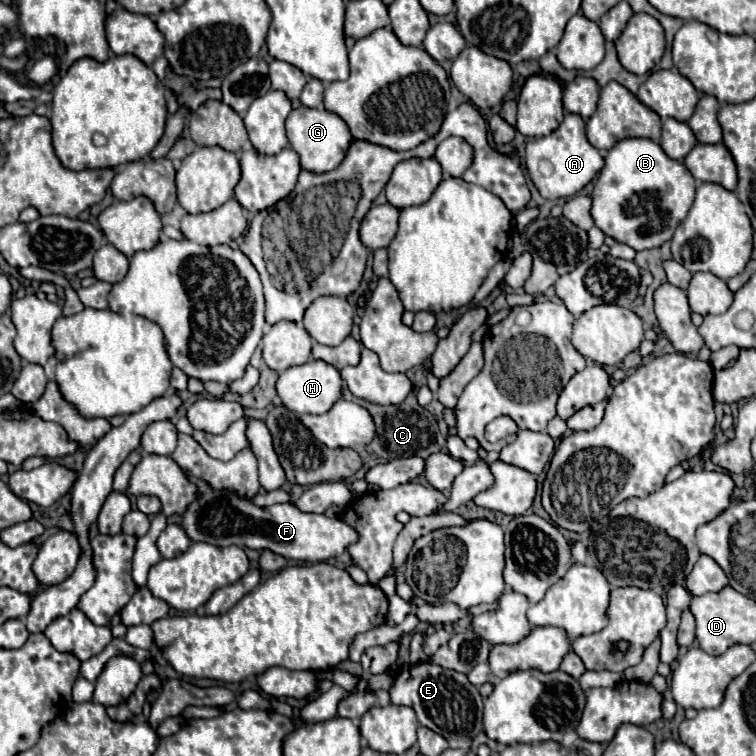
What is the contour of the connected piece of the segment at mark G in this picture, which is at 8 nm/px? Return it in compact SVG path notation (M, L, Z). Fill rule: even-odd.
M294 108L286 118L286 134L292 148L300 156L300 166L310 172L330 172L340 166L346 156L346 150L352 142L352 134L348 132L348 124L340 120L340 116L324 110L324 108Z

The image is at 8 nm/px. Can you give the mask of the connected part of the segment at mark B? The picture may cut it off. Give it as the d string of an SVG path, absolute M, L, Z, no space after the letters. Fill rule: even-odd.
M626 138L608 152L606 164L598 174L592 192L592 218L606 236L634 250L656 248L668 242L676 226L686 218L694 190L694 176L682 162L672 160L660 144L648 138ZM652 232L666 232L666 236L650 236Z

